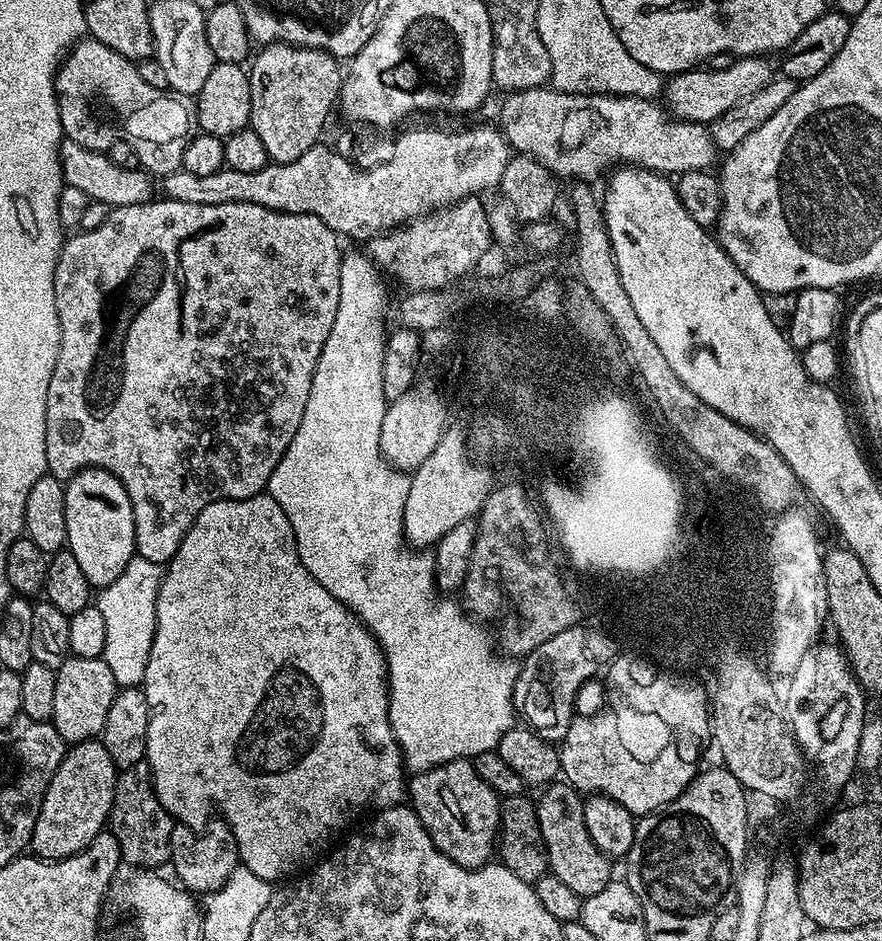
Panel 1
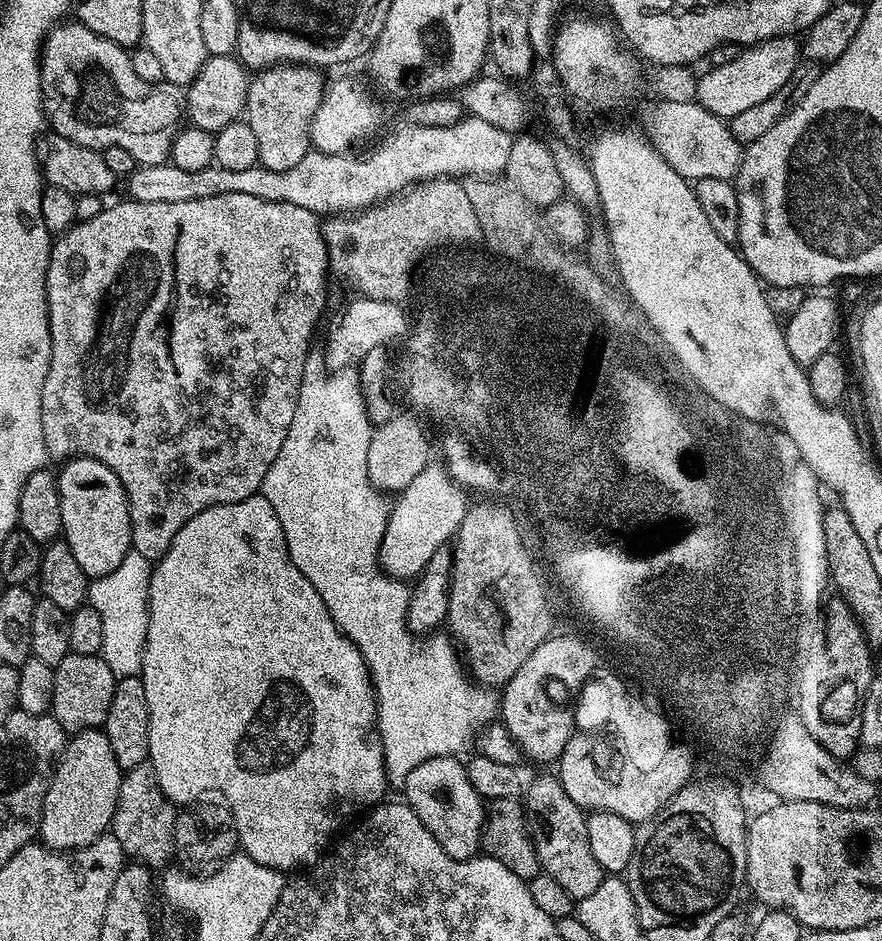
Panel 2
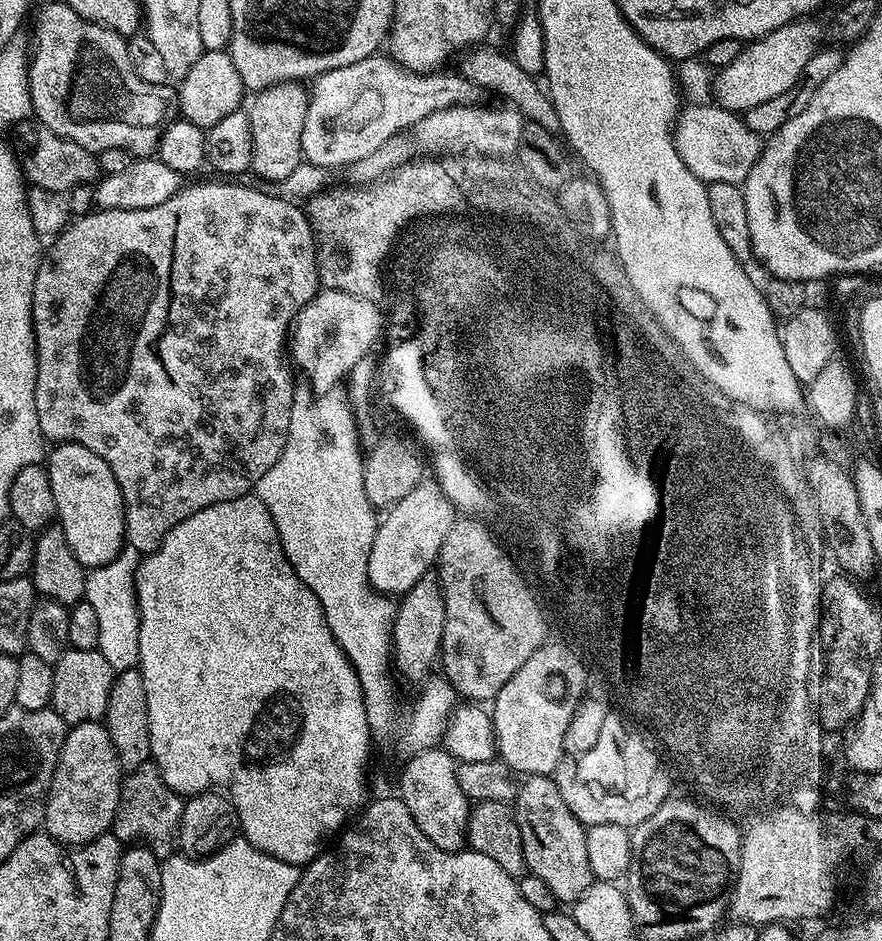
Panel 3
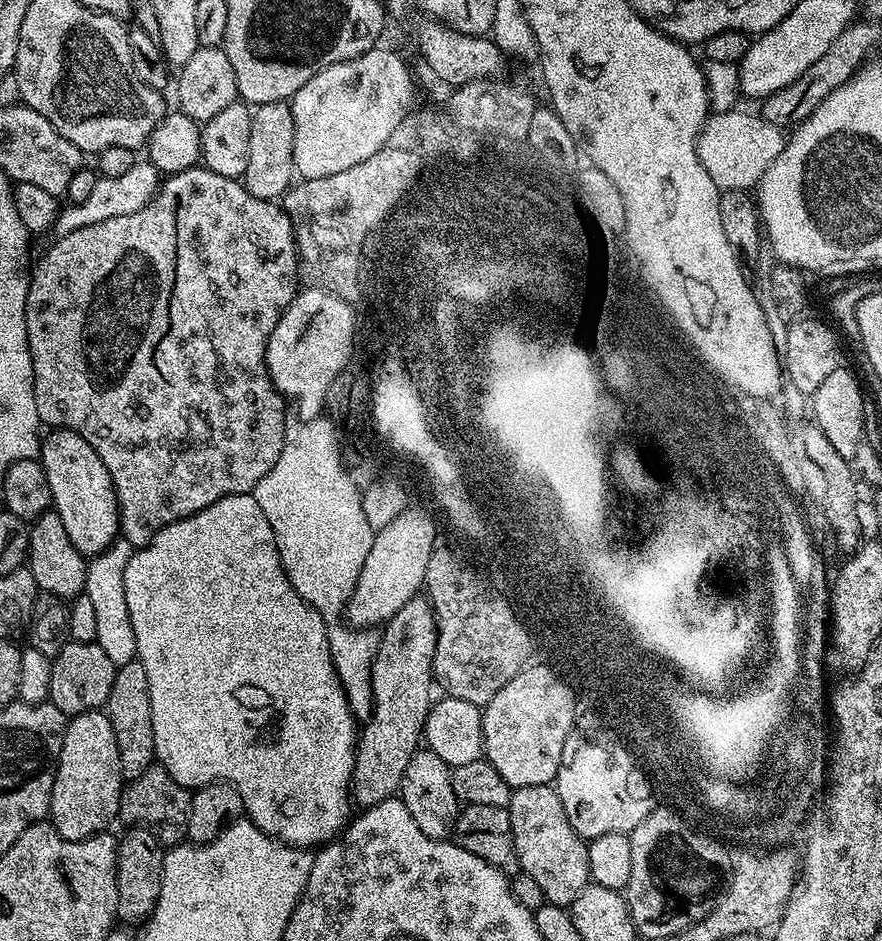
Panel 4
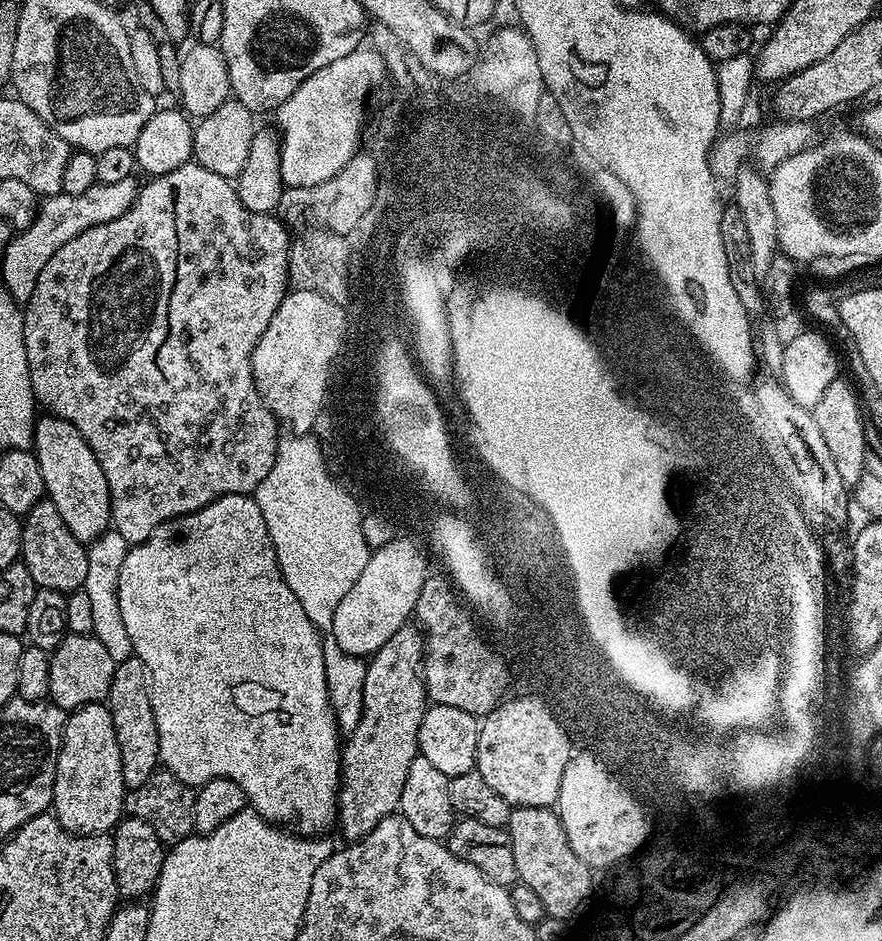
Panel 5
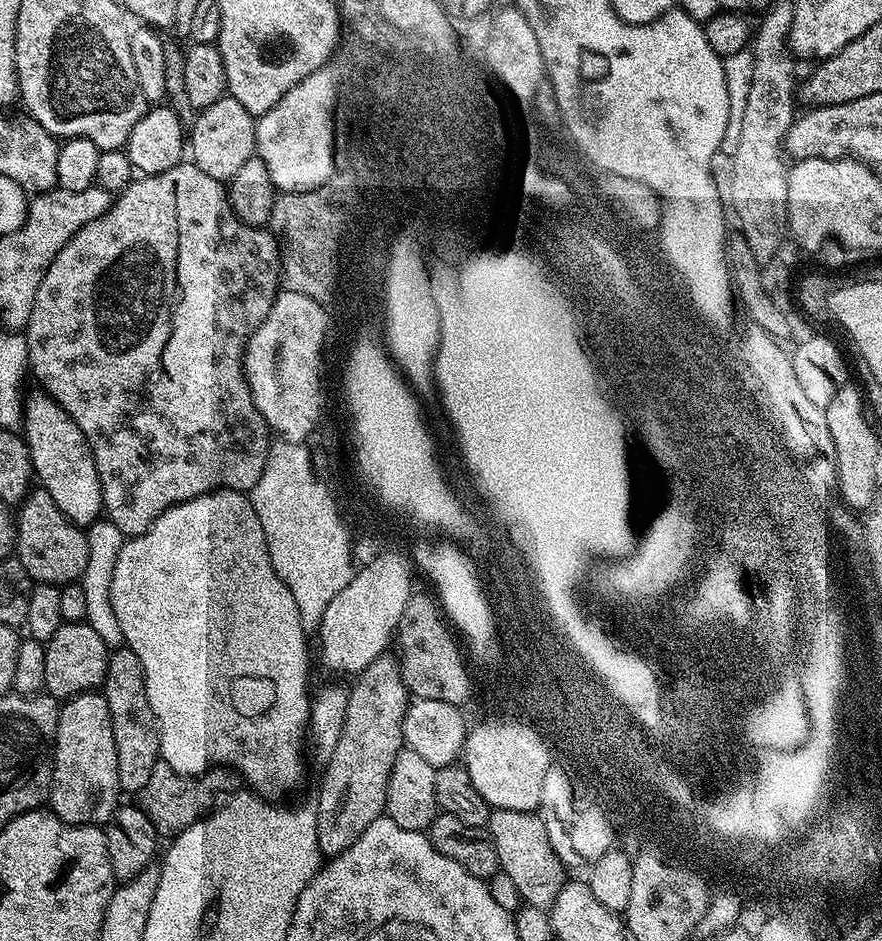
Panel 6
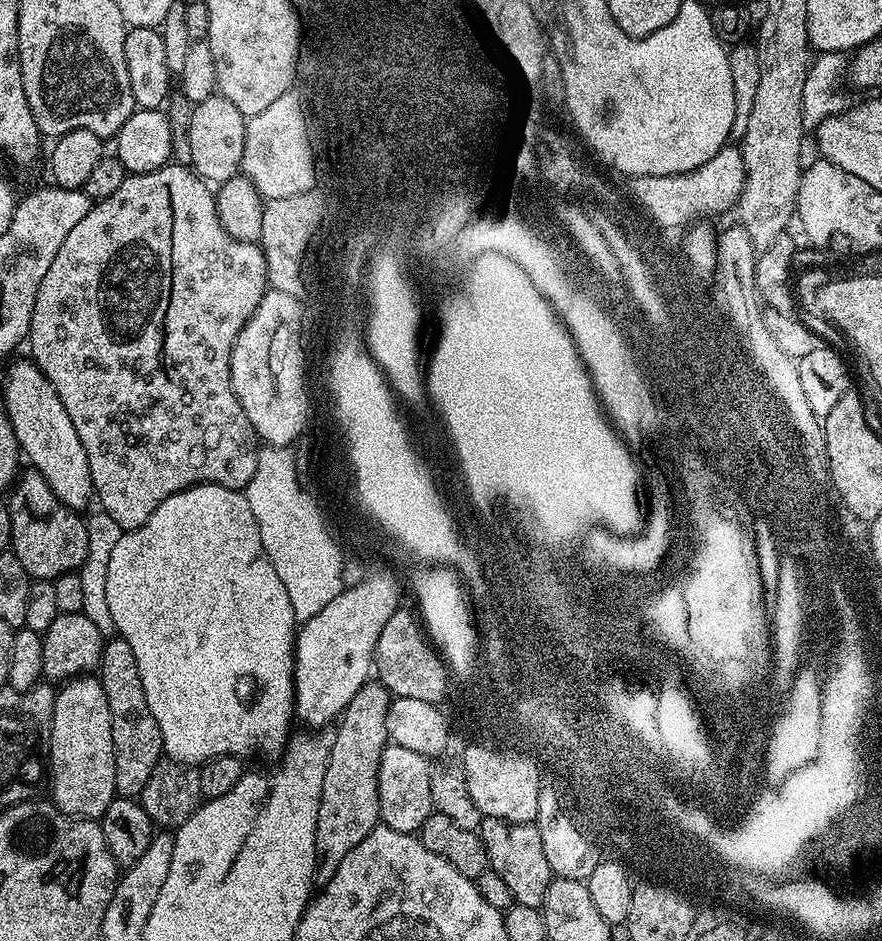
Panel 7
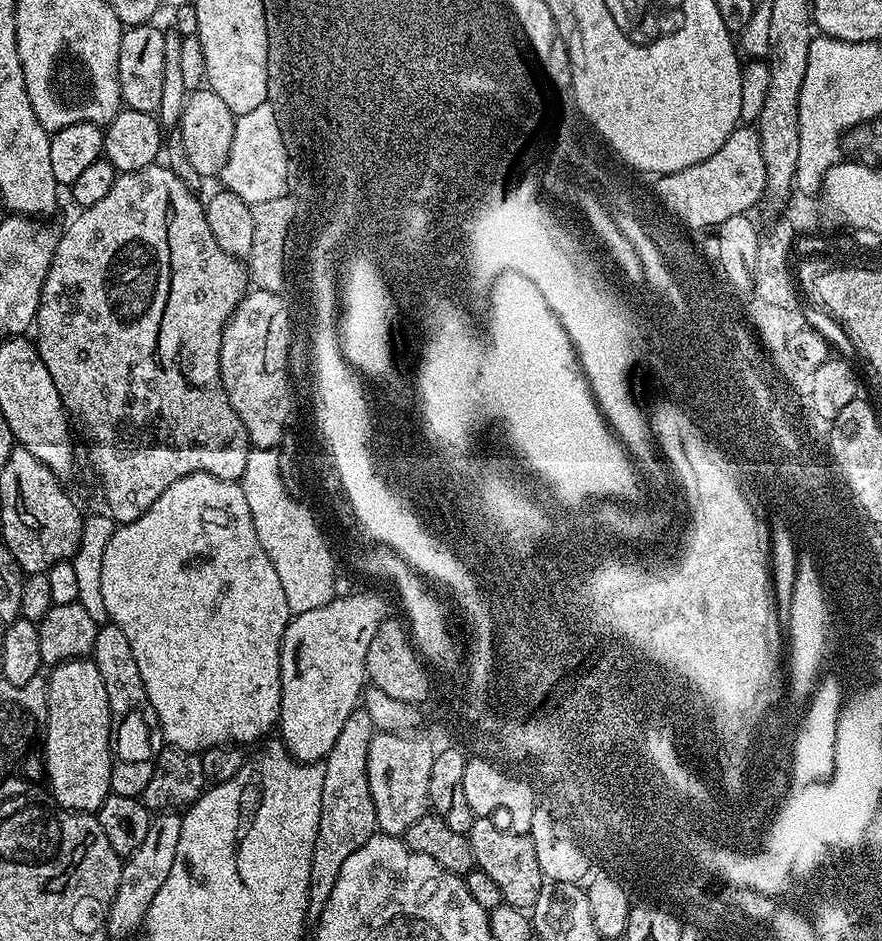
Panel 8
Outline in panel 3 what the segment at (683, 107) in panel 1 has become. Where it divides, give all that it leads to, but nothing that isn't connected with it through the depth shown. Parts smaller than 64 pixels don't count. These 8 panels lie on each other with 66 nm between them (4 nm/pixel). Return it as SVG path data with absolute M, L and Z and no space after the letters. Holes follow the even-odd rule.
M816 18L791 20L786 26L760 37L759 40L745 43L742 54L738 54L738 58L734 58L730 66L719 69L715 77L714 96L720 107L737 114L745 114L760 102L770 102L770 98L778 98L778 94L786 94L786 90L800 83L800 76L806 70L806 62L810 62L810 58L822 47L820 24L812 19Z

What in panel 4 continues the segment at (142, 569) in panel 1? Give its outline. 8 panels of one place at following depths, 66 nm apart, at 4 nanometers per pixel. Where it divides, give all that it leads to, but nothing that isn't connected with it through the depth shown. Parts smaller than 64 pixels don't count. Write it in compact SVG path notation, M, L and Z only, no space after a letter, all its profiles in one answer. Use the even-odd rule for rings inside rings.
M117 538L107 550L91 557L88 560L83 590L83 595L88 596L90 603L94 605L98 625L98 634L94 643L102 646L102 651L110 657L110 662L118 666L137 659L134 626L130 626L130 612L126 610L126 586L124 585L126 562L130 562L133 551L133 546L128 540Z

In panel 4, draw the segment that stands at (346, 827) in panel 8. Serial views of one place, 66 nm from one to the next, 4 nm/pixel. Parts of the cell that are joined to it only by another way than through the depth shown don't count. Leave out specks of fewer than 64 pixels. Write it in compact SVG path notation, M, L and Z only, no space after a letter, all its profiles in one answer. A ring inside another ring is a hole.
M417 594L383 625L376 645L376 657L372 660L372 716L359 729L356 742L356 761L352 771L352 787L350 796L353 801L360 803L361 809L374 806L383 800L391 800L399 793L400 783L406 774L406 766L412 755L418 751L422 740L424 724L428 712L434 703L432 688L434 677L432 663L436 649L436 615L427 595Z

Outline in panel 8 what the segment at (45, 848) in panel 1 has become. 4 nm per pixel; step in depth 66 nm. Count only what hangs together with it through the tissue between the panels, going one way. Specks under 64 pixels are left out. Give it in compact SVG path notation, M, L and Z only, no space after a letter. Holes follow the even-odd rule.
M85 658L83 660L68 660L64 664L57 664L47 673L48 686L48 725L44 727L42 737L42 768L48 771L48 784L52 787L51 799L55 800L61 808L69 808L71 812L99 813L102 802L112 792L112 766L114 763L114 729L112 727L112 711L110 710L110 698L106 694L106 682L102 682L102 674L98 674L98 666L95 660Z

